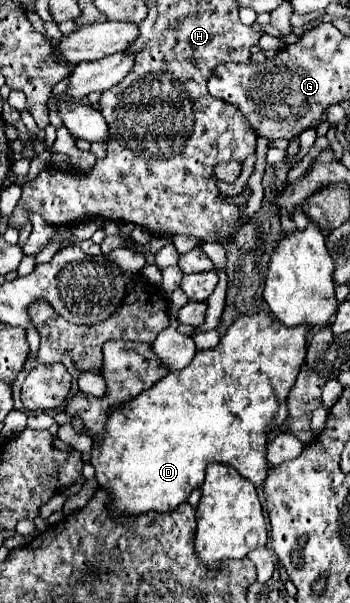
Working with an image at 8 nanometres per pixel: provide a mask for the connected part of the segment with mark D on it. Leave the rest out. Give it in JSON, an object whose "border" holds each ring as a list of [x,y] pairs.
{"border":[[[263,312],[243,316],[227,328],[217,348],[197,352],[189,366],[167,374],[151,390],[143,390],[125,406],[117,408],[105,424],[105,436],[97,436],[91,452],[99,488],[109,494],[109,516],[119,522],[127,516],[175,510],[203,484],[205,468],[213,462],[233,466],[241,476],[259,486],[267,476],[267,432],[287,418],[285,400],[305,360],[305,336],[305,326],[285,328],[279,320]]]}

